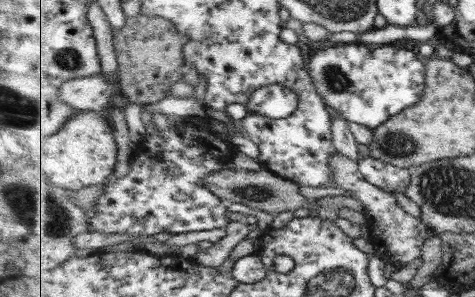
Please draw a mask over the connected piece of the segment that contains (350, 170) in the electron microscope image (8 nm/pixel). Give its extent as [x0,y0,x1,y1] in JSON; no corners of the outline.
[326,153,433,266]

